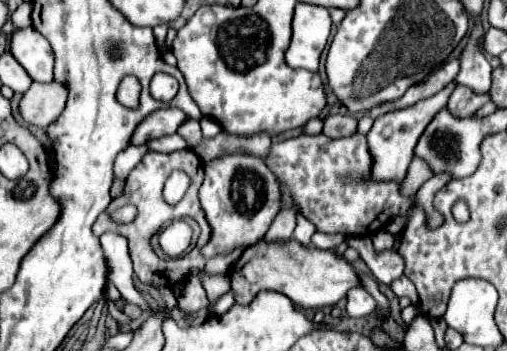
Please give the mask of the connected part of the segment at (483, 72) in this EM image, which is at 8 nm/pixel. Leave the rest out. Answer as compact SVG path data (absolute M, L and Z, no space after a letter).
M476 21L472 37L468 41L468 47L464 49L462 57L460 57L460 73L456 77L458 85L464 85L468 89L472 89L476 95L486 95L490 91L490 63L486 61L482 49L480 49L480 39L482 39L484 31L480 27L480 23Z

